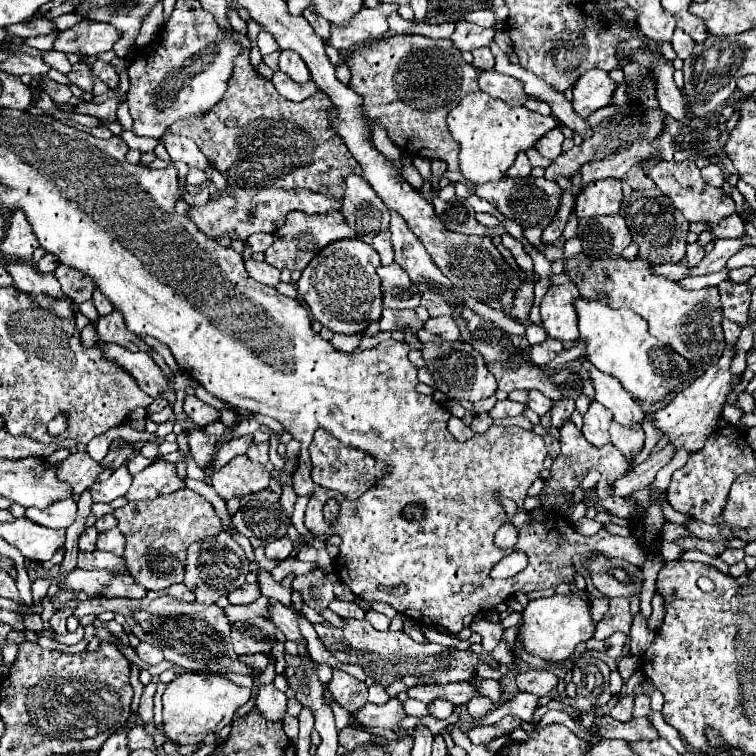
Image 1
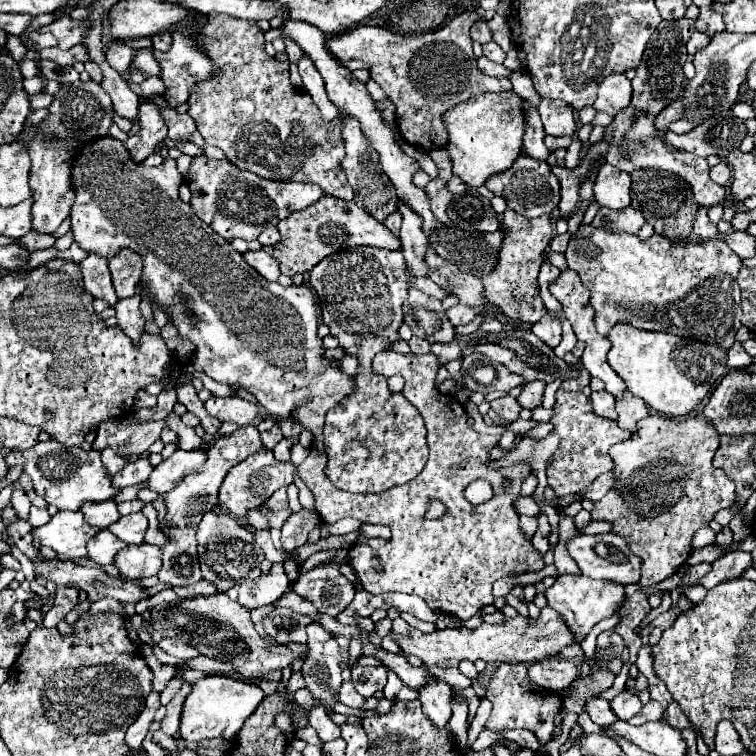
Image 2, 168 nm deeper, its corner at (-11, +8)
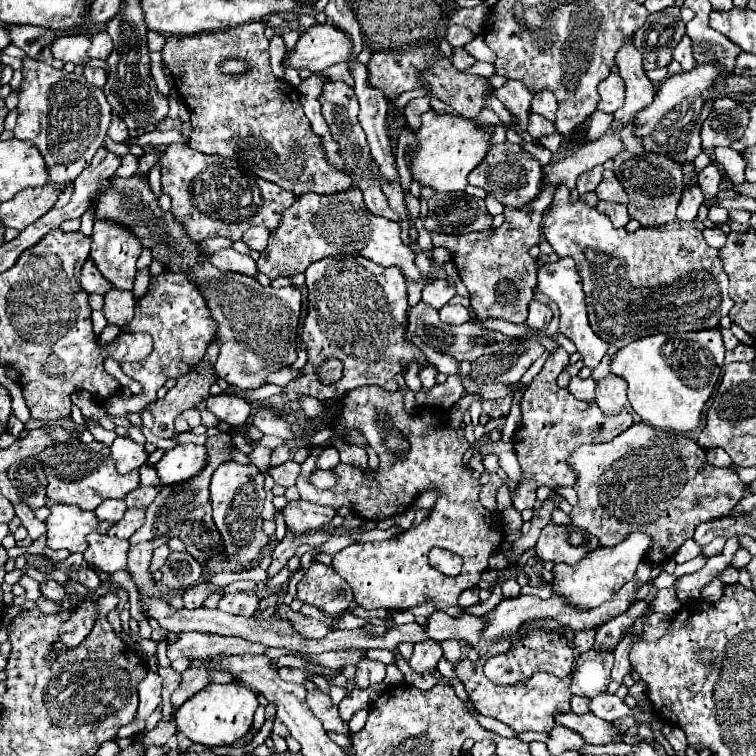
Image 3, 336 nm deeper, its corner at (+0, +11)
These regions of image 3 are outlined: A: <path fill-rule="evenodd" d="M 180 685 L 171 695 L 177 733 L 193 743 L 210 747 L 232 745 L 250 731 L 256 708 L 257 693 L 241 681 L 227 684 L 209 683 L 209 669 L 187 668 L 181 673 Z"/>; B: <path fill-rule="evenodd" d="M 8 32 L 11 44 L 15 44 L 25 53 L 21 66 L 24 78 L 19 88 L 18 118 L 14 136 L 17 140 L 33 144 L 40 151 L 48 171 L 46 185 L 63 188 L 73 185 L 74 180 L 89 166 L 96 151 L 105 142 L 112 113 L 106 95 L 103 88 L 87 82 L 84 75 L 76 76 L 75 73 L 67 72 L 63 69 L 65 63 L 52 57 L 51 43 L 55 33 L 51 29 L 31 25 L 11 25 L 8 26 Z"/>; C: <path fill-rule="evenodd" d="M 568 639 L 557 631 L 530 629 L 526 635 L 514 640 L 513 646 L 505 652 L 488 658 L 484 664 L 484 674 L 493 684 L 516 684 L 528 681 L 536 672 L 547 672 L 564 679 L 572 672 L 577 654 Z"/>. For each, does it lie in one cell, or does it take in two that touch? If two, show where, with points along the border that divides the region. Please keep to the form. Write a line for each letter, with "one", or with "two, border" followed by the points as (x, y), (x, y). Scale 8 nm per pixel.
A: two, border (209, 683), (196, 691), (175, 711)
B: two, border (25, 55), (55, 68), (62, 69)
C: one

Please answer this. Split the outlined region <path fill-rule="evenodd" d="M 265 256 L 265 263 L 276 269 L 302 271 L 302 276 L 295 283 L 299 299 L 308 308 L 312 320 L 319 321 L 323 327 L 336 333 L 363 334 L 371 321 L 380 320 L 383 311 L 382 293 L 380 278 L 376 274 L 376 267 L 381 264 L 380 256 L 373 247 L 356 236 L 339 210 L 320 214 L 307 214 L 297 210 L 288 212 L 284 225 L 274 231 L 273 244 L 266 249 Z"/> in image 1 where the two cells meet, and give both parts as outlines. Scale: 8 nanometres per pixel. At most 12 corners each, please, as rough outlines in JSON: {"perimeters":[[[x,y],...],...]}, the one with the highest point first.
{"perimeters":[[[339,210],[286,214],[265,263],[303,271],[323,247],[358,237]],[[358,237],[295,283],[312,320],[363,334],[383,311],[380,256]]]}

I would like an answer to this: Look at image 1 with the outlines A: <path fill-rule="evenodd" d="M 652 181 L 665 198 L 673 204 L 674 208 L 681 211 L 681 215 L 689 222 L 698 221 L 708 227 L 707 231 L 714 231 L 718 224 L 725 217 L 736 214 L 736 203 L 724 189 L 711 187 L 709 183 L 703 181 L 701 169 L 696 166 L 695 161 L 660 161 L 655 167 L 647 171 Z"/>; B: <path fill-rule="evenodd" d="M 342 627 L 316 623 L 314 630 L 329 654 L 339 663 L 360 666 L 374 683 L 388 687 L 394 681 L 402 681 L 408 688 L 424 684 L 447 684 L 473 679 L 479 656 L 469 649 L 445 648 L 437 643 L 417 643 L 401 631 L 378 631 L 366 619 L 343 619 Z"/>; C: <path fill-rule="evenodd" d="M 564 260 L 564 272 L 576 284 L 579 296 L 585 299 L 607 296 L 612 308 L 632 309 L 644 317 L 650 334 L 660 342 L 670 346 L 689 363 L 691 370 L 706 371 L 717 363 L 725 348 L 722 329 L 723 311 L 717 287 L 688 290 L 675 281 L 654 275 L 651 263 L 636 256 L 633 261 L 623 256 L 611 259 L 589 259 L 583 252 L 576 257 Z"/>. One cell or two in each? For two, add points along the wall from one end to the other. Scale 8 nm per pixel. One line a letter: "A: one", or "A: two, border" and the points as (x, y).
A: one
B: one
C: one

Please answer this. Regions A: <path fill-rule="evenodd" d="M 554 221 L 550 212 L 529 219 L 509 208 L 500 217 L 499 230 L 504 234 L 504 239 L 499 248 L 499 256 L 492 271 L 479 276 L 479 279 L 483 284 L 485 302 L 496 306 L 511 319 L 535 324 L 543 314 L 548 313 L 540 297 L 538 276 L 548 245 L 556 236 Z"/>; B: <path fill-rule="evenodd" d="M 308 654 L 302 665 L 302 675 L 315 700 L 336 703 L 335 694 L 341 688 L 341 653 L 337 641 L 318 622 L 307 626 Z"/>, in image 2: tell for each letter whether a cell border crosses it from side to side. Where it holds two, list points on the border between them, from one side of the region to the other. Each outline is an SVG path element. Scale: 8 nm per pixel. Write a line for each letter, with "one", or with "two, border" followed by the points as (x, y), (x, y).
A: one
B: one

